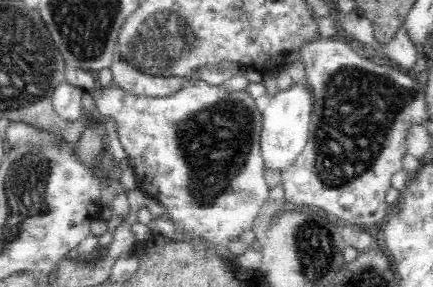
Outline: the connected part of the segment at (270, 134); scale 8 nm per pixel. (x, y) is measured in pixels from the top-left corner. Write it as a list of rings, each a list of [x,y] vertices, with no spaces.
[[[310,82],[295,84],[289,90],[275,93],[269,102],[269,108],[262,113],[262,131],[260,144],[264,168],[283,172],[291,166],[301,154],[309,136],[311,112],[314,111],[314,95]]]

